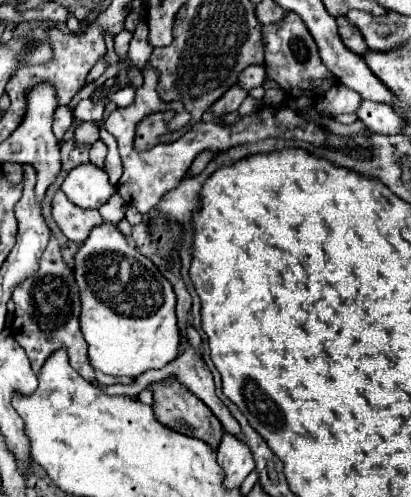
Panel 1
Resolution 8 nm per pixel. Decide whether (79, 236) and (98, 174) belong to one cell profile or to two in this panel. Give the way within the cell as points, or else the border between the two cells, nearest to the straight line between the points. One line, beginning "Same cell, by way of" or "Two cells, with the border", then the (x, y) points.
Two cells, with the border (61, 190), (68, 197), (68, 200), (72, 202), (72, 204), (75, 204), (76, 206), (85, 209), (98, 209)

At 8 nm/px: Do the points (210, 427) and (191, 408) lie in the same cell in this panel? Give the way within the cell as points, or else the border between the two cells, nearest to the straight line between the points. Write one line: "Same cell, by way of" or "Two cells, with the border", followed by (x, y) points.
Same cell, by way of (195, 420)

